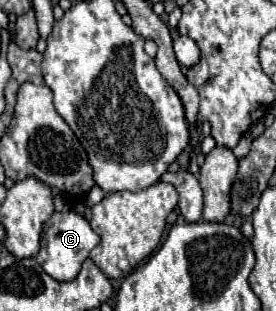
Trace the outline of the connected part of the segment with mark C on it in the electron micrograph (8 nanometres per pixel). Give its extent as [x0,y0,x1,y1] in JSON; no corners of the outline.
[36,210,100,282]

